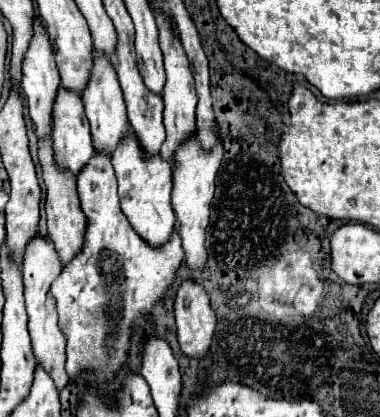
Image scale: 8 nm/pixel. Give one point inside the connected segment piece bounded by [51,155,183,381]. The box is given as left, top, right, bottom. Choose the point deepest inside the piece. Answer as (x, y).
(118, 278)

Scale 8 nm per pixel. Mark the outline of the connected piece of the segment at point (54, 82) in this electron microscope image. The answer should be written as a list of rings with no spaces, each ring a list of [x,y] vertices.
[[[35,23],[35,37],[31,39],[31,49],[27,51],[27,57],[23,61],[23,81],[21,81],[23,93],[27,97],[27,105],[29,105],[29,115],[31,121],[35,125],[35,133],[39,139],[51,137],[53,131],[53,105],[55,105],[55,97],[59,91],[59,71],[55,67],[55,59],[51,53],[51,43],[49,37],[45,33],[45,29],[41,27],[41,23]]]

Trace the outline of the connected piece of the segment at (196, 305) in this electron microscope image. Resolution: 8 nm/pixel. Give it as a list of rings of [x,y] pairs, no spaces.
[[[181,283],[175,297],[175,319],[183,355],[189,359],[205,359],[215,335],[217,317],[201,285]]]

